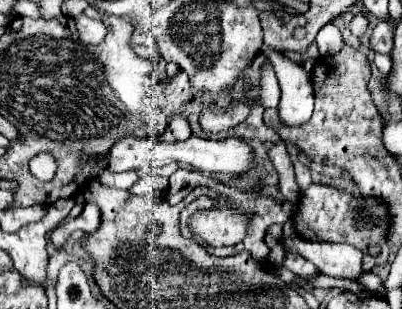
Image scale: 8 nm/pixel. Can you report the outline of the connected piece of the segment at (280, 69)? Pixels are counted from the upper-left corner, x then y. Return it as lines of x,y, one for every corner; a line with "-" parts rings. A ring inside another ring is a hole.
262,45
262,53
270,57
276,77
280,81
282,97
278,103
278,117
286,127
298,127
312,117
314,111
314,91
306,71
282,57
278,51

